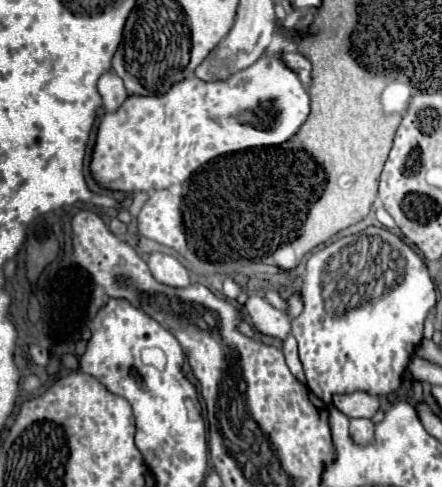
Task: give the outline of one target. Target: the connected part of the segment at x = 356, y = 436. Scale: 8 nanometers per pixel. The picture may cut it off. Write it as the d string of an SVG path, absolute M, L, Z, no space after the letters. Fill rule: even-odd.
M351 419L351 439L357 445L367 445L373 441L373 423L369 419Z

